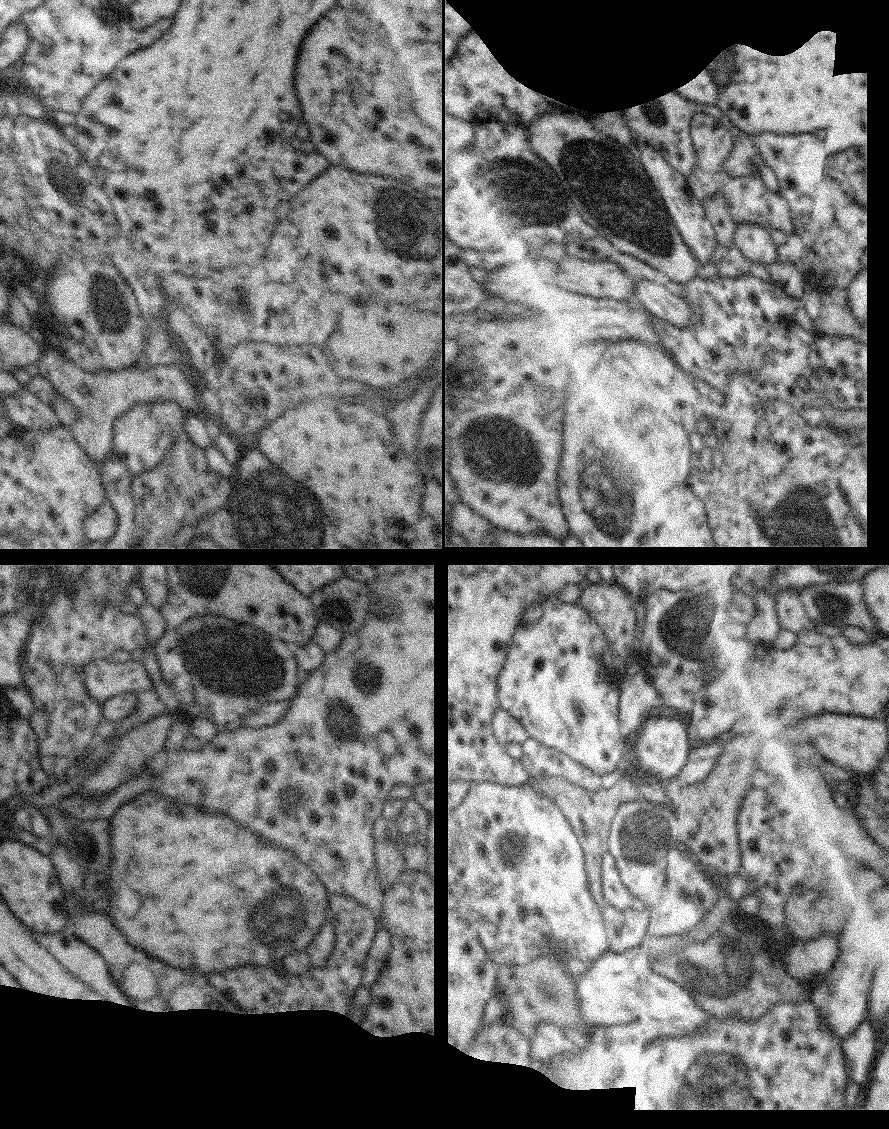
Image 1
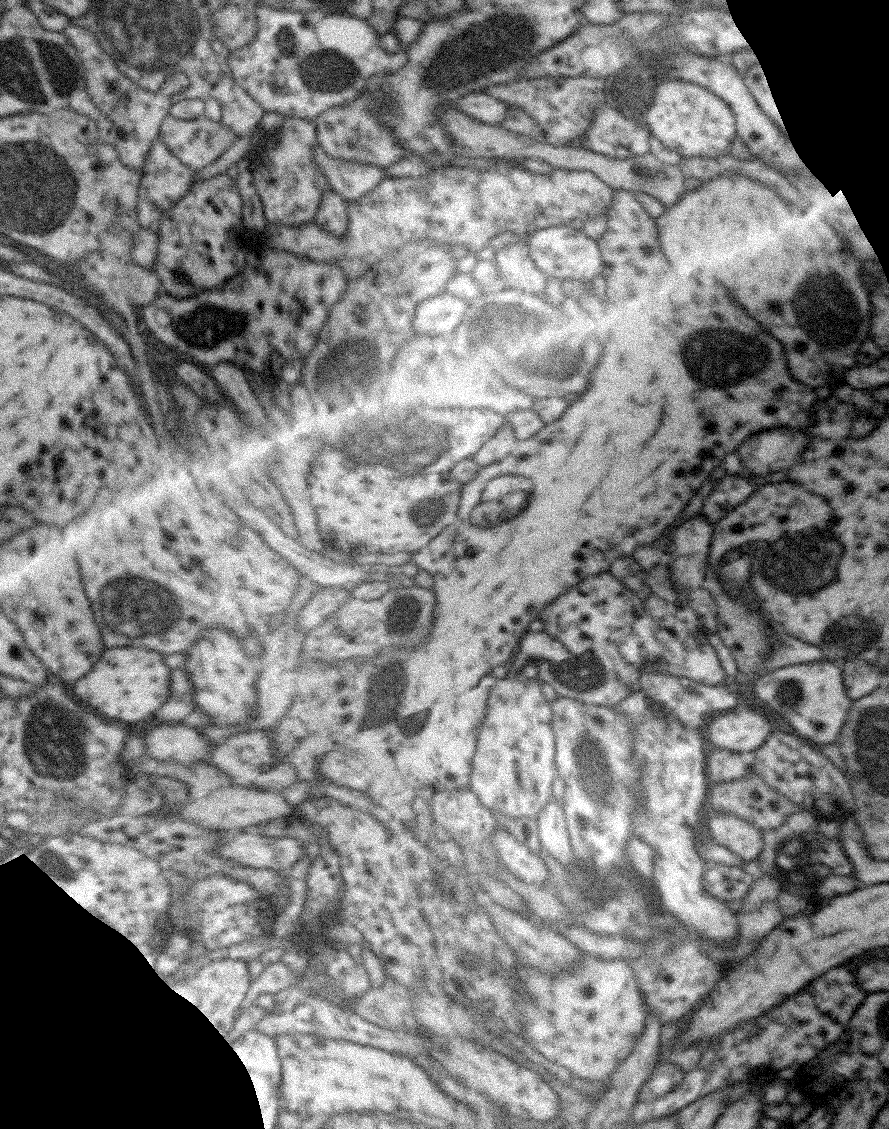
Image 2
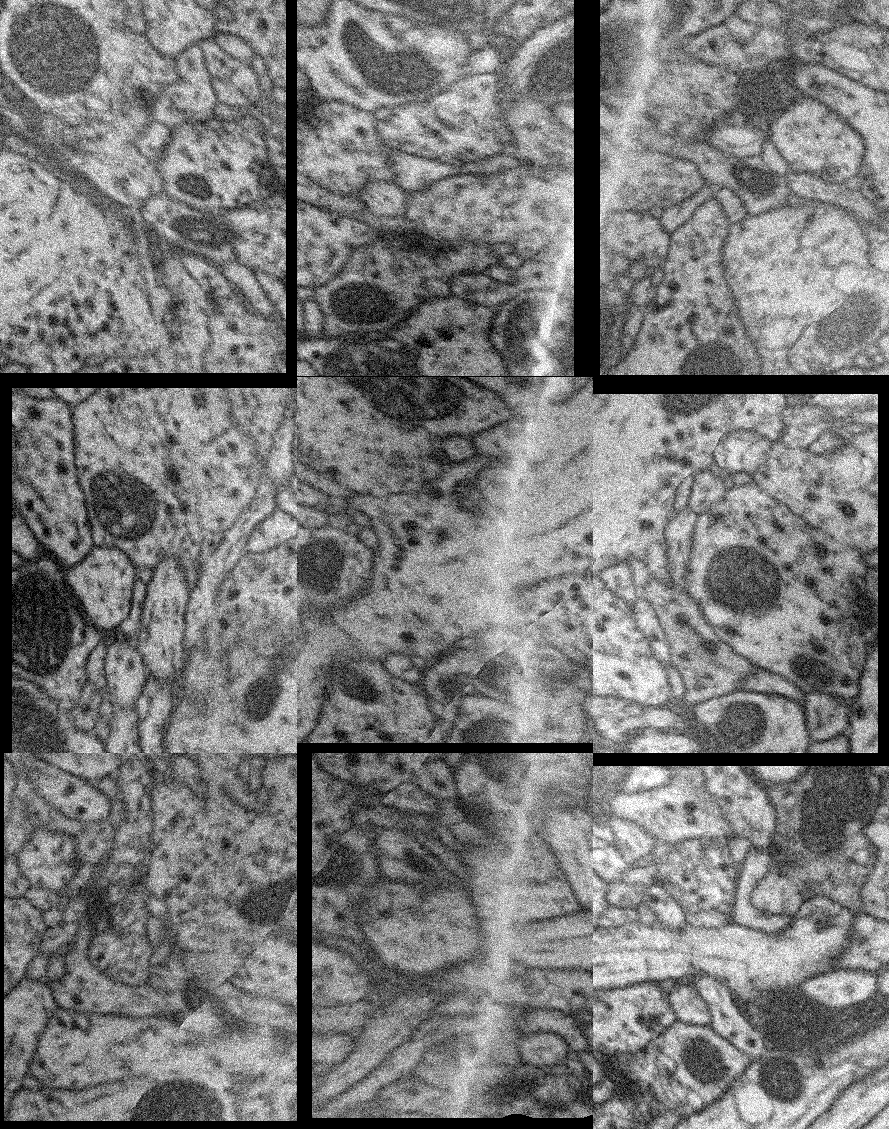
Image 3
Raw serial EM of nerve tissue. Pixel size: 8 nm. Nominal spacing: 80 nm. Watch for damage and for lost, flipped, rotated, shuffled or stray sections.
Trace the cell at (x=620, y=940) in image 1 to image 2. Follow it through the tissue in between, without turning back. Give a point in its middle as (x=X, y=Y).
(x=863, y=679)

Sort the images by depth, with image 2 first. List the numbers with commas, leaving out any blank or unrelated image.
2, 3, 1

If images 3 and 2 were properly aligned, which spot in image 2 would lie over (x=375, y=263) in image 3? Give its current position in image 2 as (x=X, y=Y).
(x=342, y=315)

